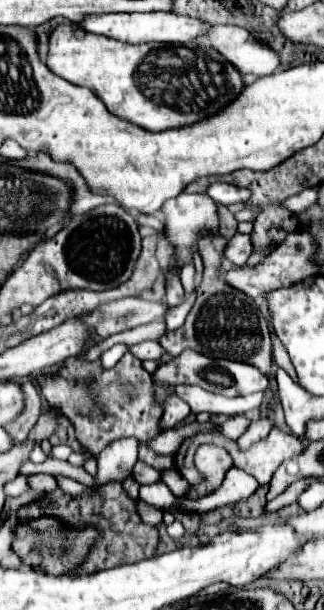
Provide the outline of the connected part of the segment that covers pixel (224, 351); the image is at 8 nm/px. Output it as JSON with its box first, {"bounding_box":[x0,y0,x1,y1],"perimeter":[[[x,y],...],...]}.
{"bounding_box":[159,205,277,397],"perimeter":[[[219,205],[219,209],[221,209],[221,233],[217,237],[201,241],[201,245],[199,245],[199,253],[205,263],[205,273],[203,273],[203,283],[197,289],[197,301],[195,301],[191,313],[187,315],[187,321],[183,323],[183,327],[175,329],[175,331],[167,331],[159,343],[171,357],[177,357],[185,349],[193,349],[207,357],[249,363],[267,375],[269,387],[271,387],[273,395],[277,397],[277,381],[275,381],[273,359],[271,359],[269,323],[261,315],[259,307],[255,305],[255,301],[249,295],[227,285],[223,275],[219,275],[225,247],[227,247],[229,239],[237,233],[237,225],[239,225],[227,207]]]}

